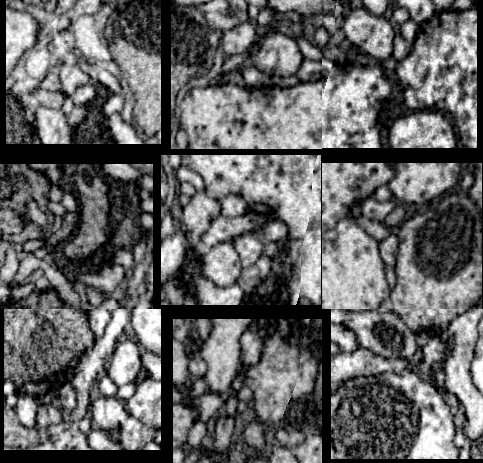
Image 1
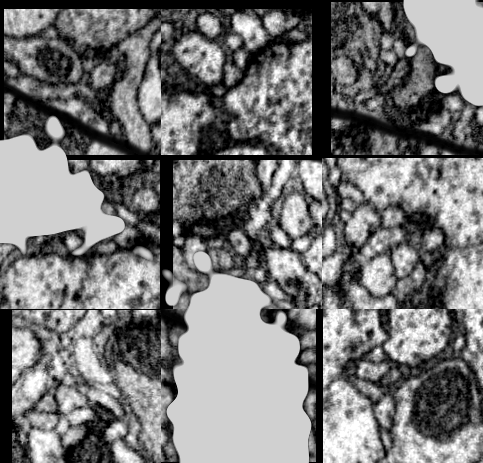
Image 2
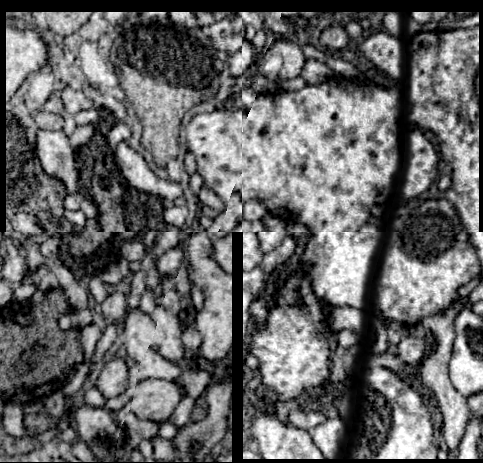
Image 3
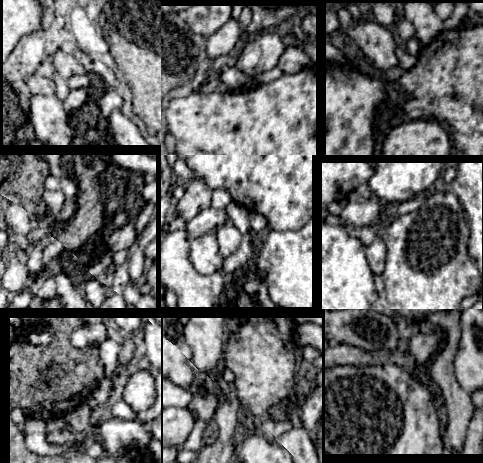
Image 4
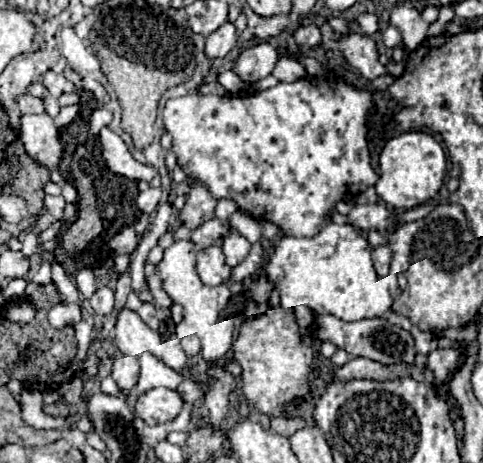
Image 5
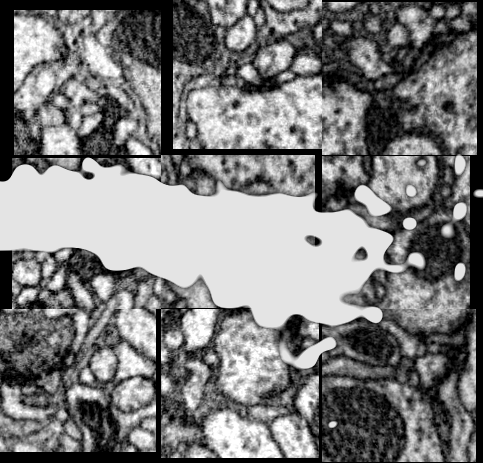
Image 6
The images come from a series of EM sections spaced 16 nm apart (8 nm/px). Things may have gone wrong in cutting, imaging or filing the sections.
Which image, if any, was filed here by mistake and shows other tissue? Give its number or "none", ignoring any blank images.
none

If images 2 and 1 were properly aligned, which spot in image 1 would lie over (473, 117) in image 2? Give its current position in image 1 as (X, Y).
(146, 275)

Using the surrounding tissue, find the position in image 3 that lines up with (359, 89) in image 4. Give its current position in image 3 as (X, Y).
(377, 102)

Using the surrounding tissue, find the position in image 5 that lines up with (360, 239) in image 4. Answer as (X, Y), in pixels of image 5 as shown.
(367, 240)

